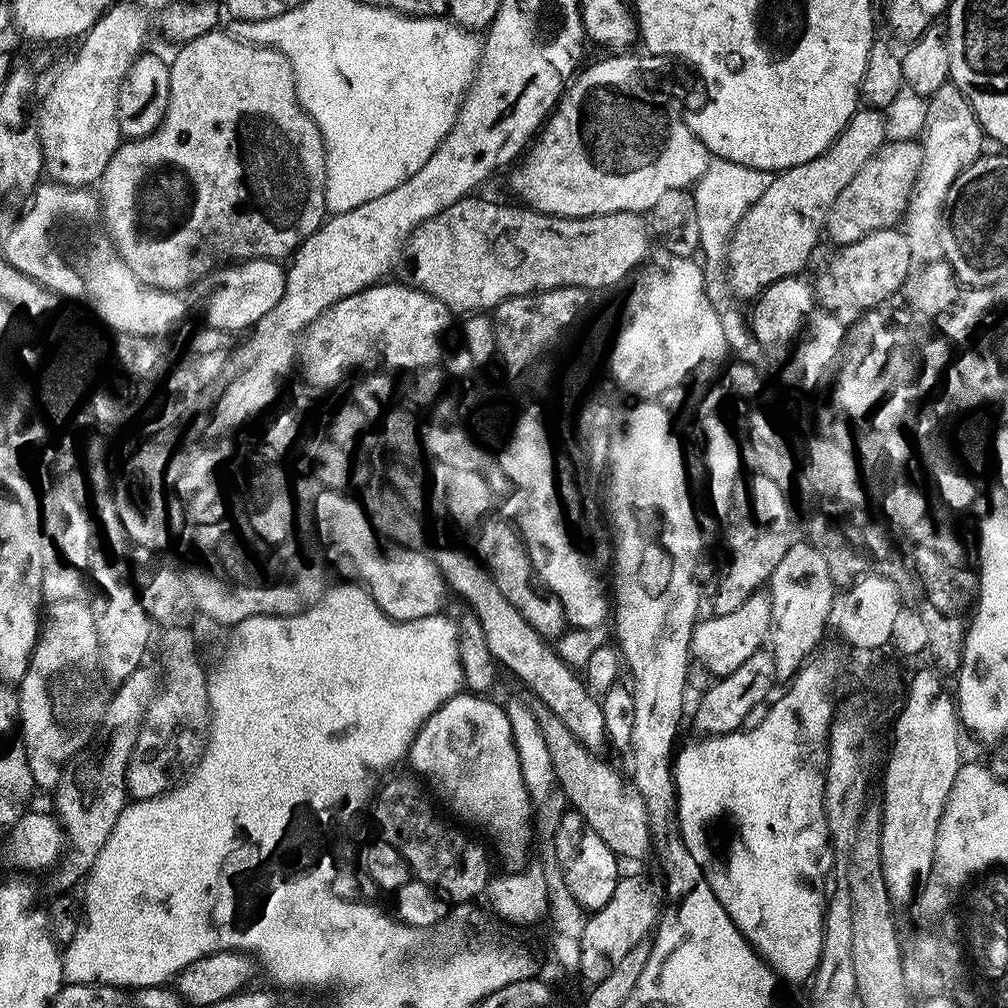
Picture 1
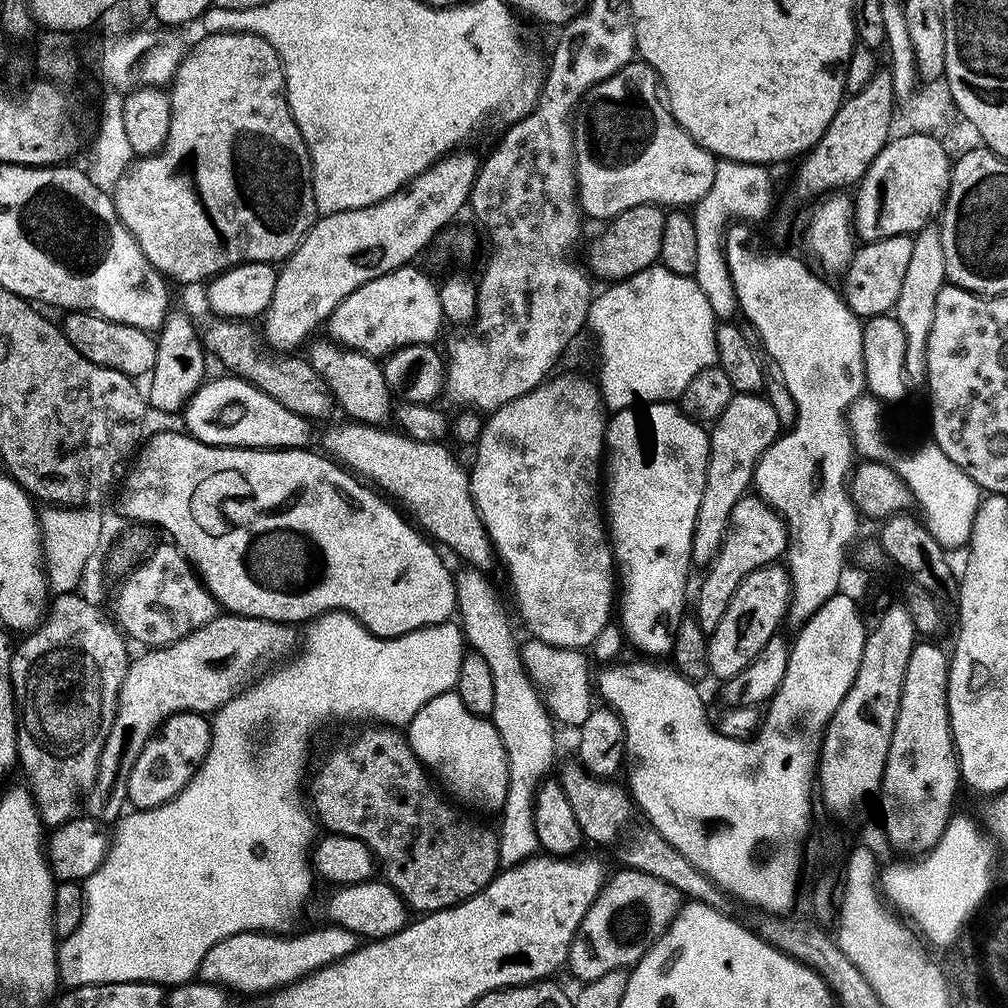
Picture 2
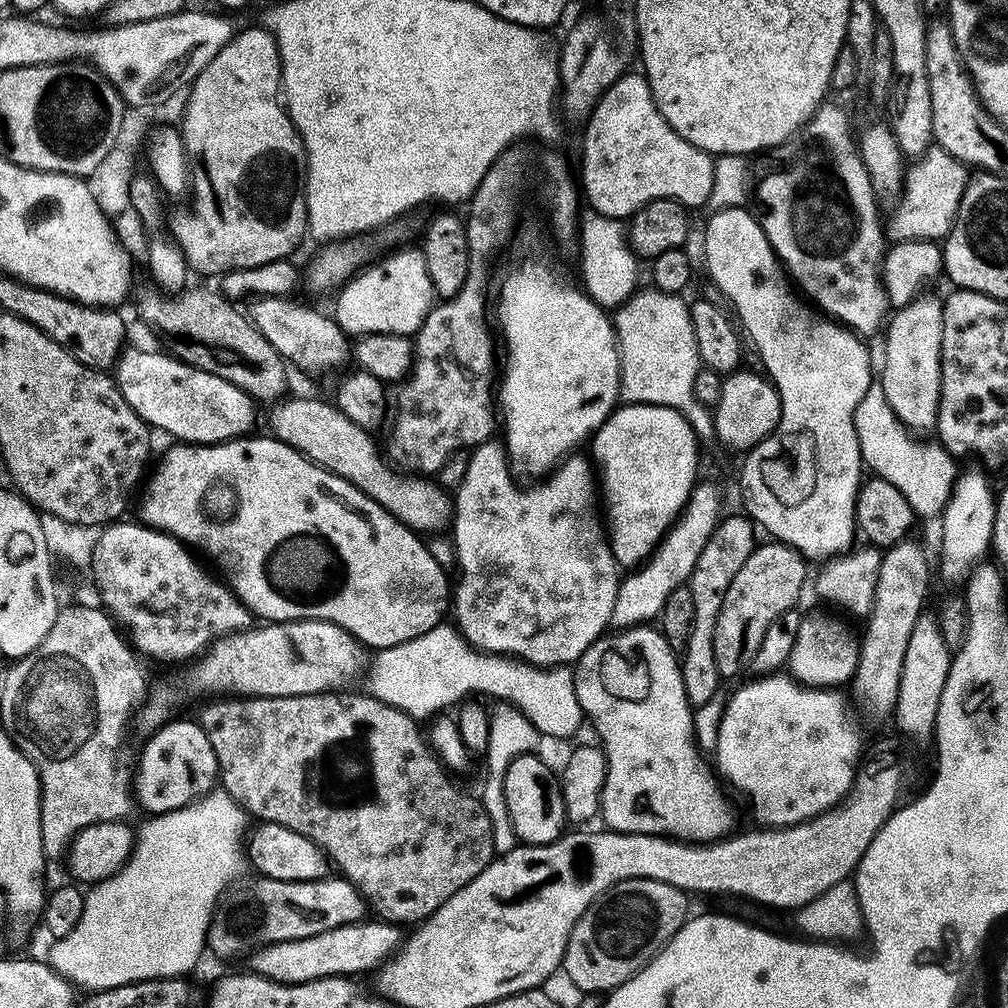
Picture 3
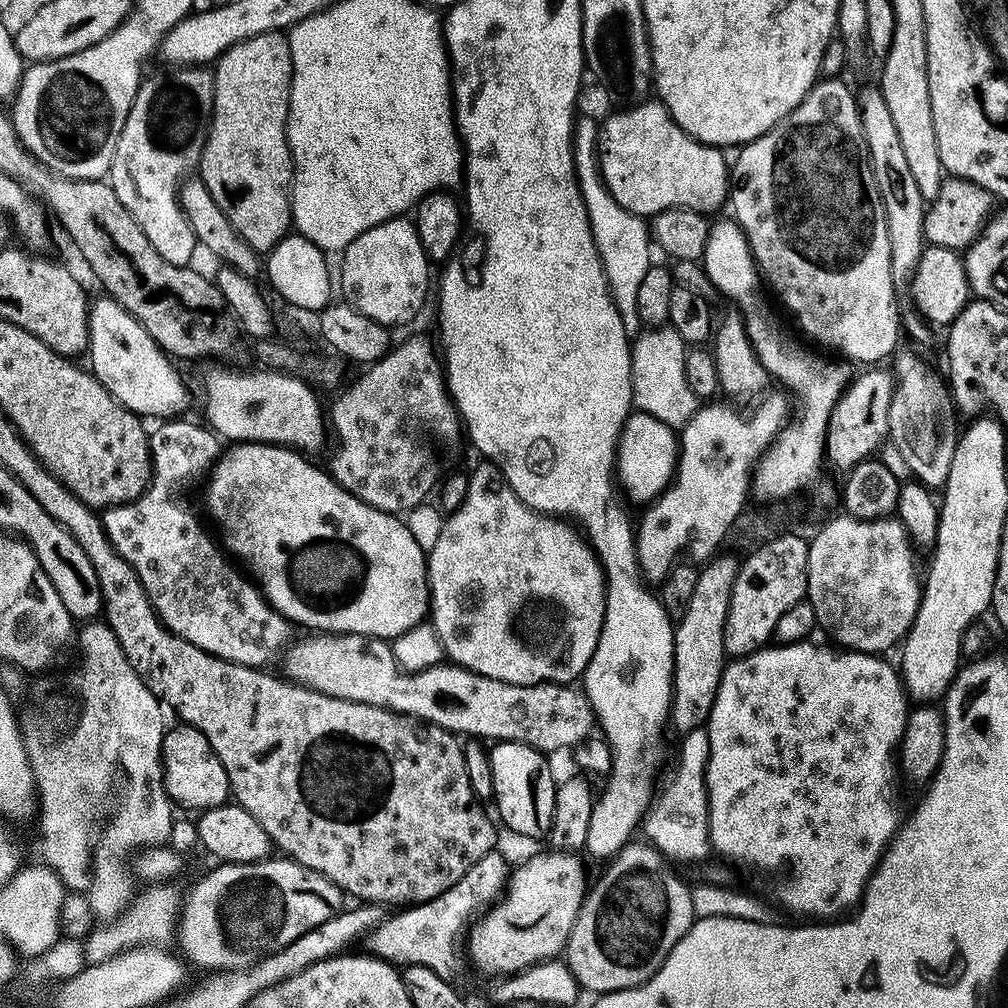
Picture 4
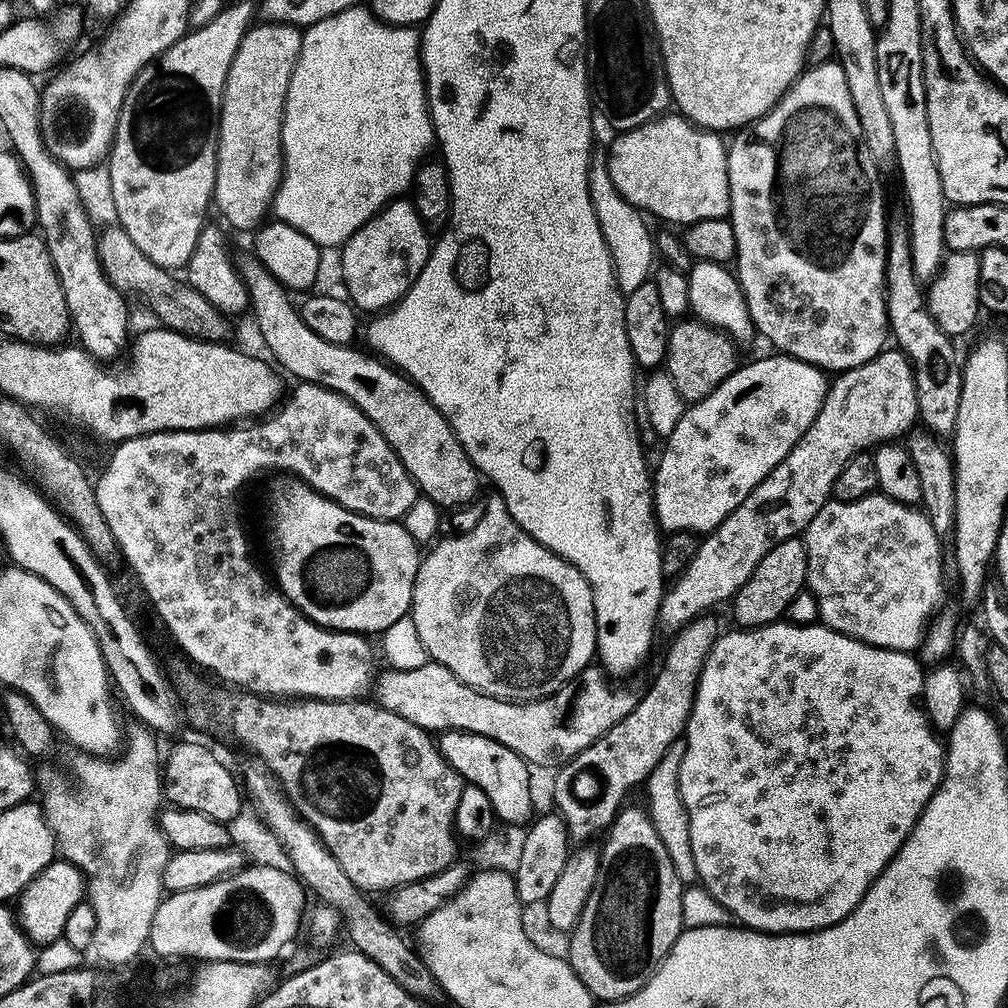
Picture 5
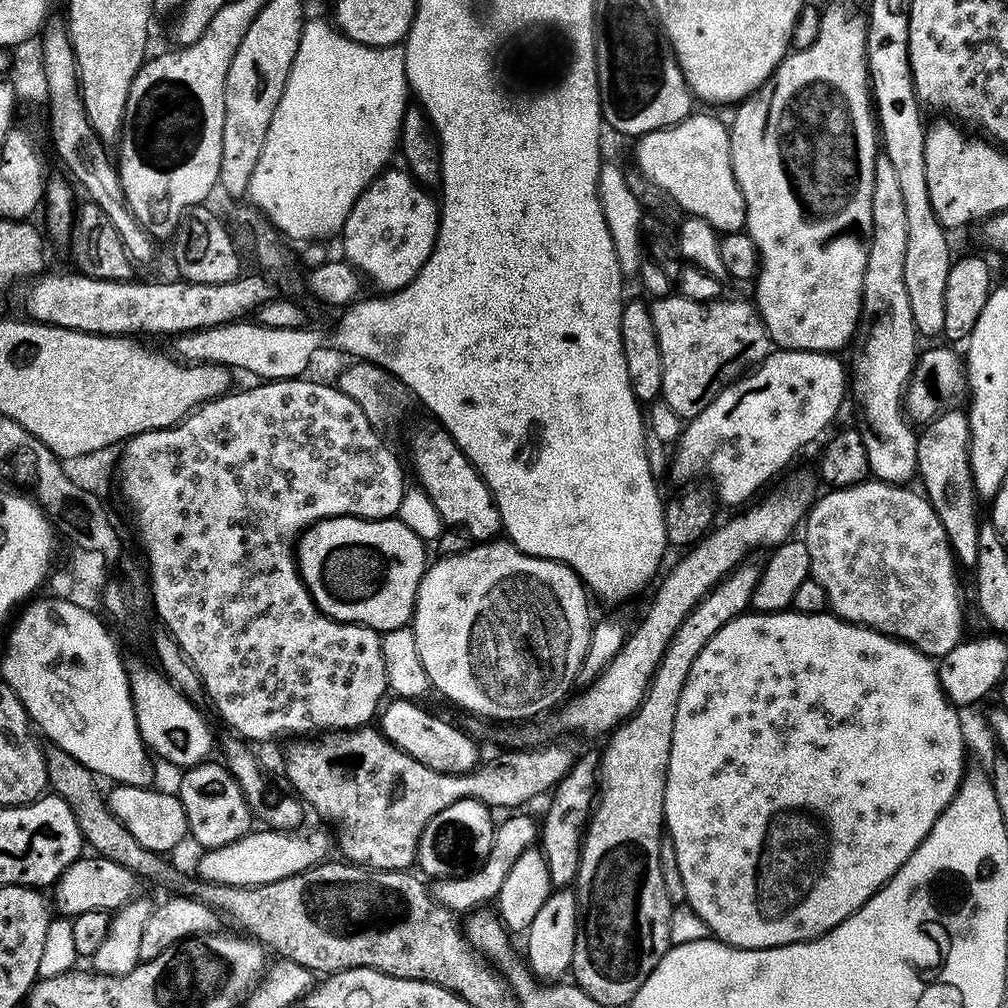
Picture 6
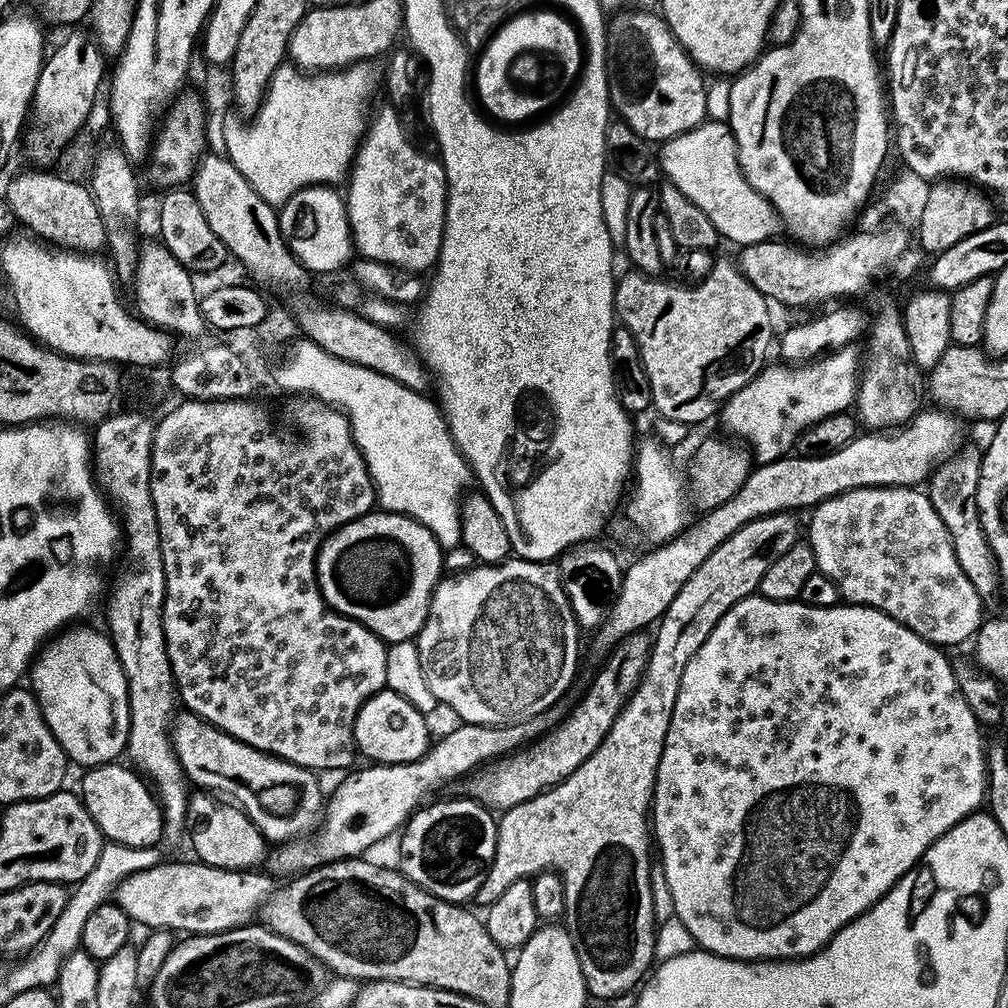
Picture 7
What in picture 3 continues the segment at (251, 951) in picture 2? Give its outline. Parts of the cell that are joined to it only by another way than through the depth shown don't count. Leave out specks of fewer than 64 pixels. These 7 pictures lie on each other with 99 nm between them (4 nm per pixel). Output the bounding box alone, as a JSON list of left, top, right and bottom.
[247,918,402,984]

